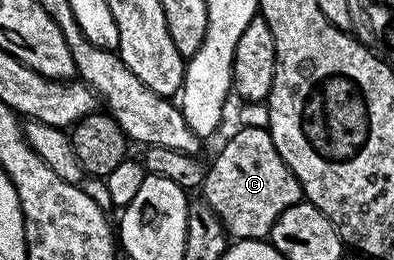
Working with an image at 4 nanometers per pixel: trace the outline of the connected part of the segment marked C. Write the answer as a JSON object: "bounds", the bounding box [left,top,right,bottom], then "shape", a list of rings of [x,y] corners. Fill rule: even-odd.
{"bounds":[203,127,303,241],"shape":[[[241,127],[222,147],[217,158],[205,170],[203,200],[215,211],[226,234],[239,241],[260,241],[268,238],[271,227],[287,207],[303,199],[299,179],[283,163],[283,155],[275,151],[268,129]]]}

